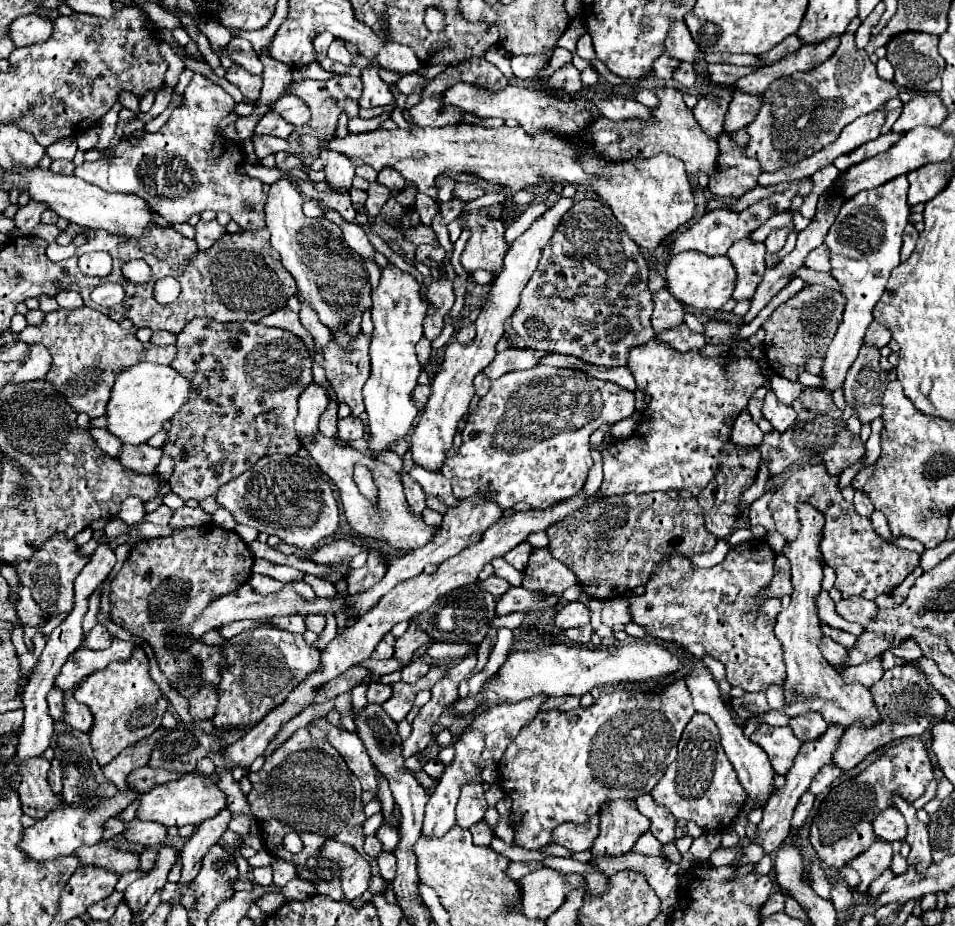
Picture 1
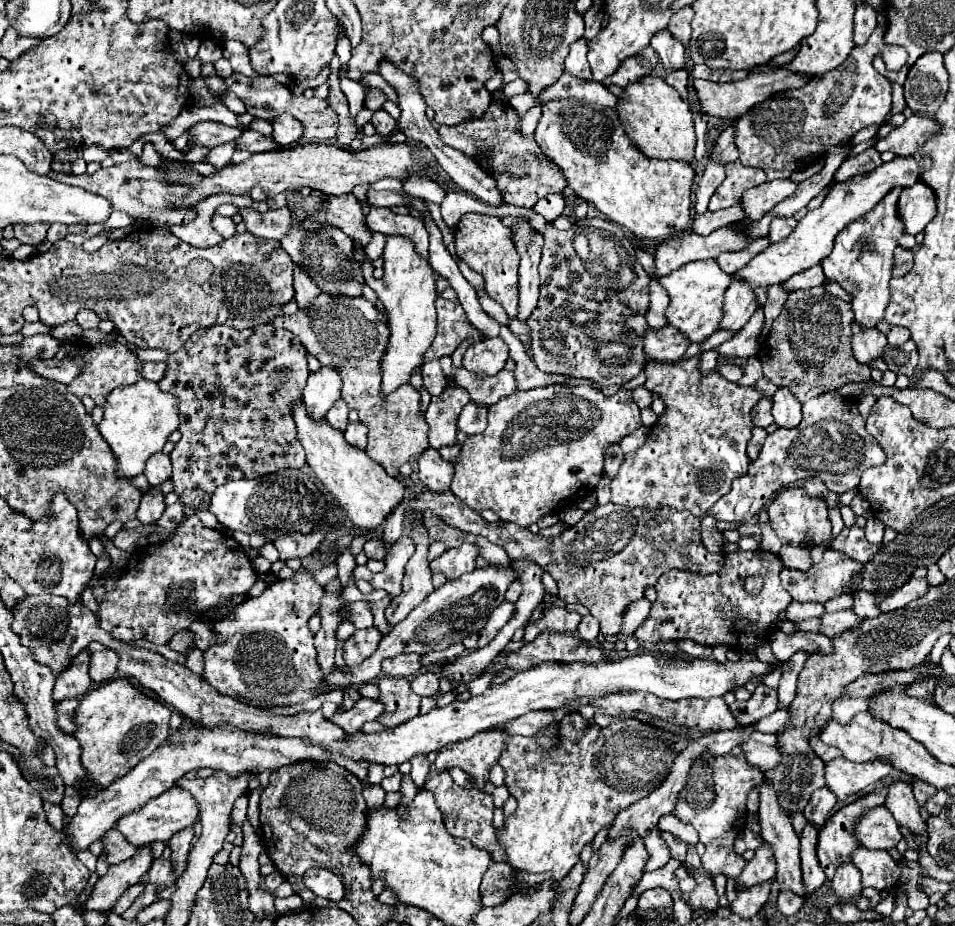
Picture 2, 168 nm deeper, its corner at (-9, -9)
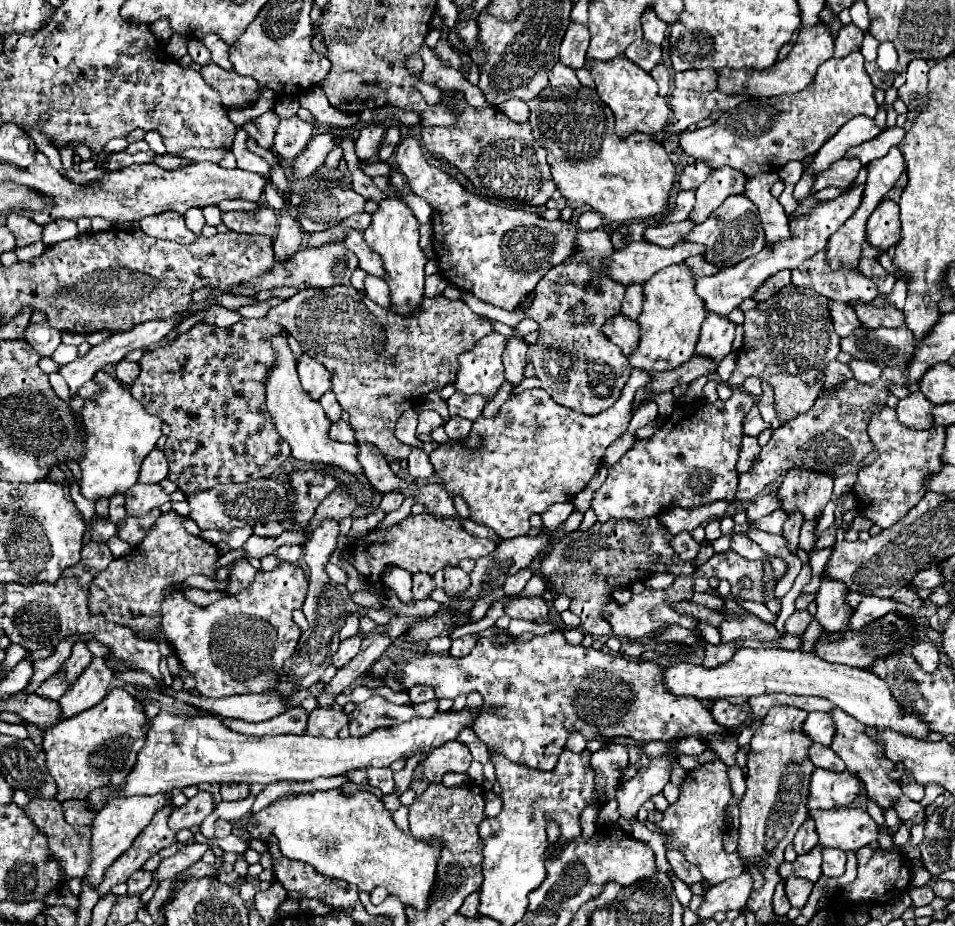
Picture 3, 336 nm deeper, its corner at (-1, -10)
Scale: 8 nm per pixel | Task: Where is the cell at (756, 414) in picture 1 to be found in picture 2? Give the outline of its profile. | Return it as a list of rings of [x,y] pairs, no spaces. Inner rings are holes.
[[[763,396],[763,398],[755,404],[755,408],[753,408],[753,412],[751,412],[751,418],[753,418],[753,424],[755,424],[755,426],[761,426],[761,428],[767,428],[769,424],[773,424],[771,398]]]

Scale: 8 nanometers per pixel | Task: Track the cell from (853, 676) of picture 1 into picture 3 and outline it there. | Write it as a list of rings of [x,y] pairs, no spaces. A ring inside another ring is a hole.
[[[809,713],[801,725],[803,733],[811,737],[813,743],[821,743],[825,747],[833,741],[833,721],[829,713]]]

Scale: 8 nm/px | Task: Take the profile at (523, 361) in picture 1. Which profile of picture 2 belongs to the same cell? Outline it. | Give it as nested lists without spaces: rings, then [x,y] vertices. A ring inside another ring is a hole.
[[[463,366],[455,368],[453,378],[457,380],[459,386],[463,386],[471,400],[483,406],[491,406],[495,402],[499,402],[499,398],[509,396],[515,392],[517,382],[511,370],[501,370],[497,376],[489,376],[489,378],[481,378],[481,376],[473,376],[471,372],[467,372]]]

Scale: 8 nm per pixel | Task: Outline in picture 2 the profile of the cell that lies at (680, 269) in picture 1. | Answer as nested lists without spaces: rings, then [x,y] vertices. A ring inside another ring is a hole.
[[[715,260],[689,262],[679,270],[671,272],[669,276],[659,278],[659,284],[671,296],[671,304],[667,308],[669,324],[685,332],[691,342],[701,342],[709,338],[717,330],[717,324],[721,324],[723,298],[729,282],[731,282],[731,276],[727,272],[721,272],[721,266],[715,264]]]

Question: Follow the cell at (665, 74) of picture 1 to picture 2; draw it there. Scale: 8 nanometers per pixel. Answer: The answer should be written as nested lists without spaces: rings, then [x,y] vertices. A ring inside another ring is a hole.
[[[661,30],[659,34],[655,34],[655,38],[651,40],[651,48],[659,54],[661,64],[665,66],[665,70],[681,70],[685,68],[685,46],[681,42],[677,42],[669,30]]]

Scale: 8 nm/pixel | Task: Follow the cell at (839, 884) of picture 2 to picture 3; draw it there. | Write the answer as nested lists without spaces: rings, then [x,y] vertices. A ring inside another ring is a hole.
[[[823,849],[823,875],[825,877],[841,877],[845,873],[845,851],[841,849]]]

